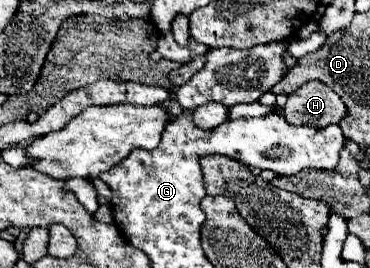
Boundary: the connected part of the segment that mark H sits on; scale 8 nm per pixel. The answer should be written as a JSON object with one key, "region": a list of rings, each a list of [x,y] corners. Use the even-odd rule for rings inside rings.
{"region":[[[312,80],[288,96],[282,114],[292,126],[304,124],[326,128],[328,124],[338,124],[344,118],[346,106],[340,96],[334,94],[334,90],[318,80]]]}

